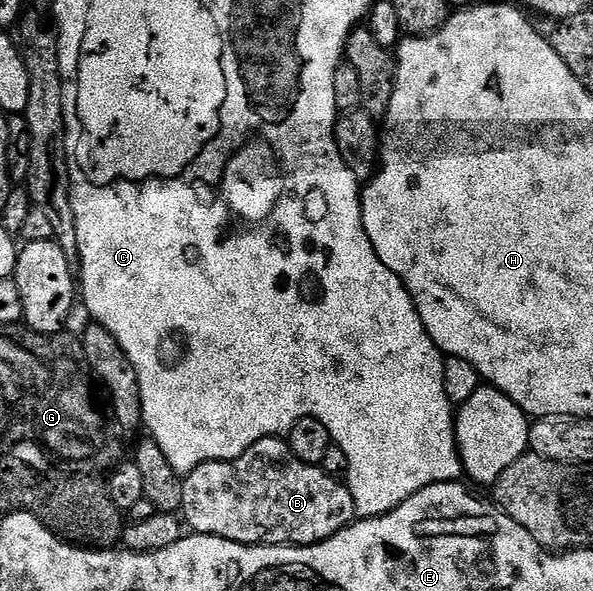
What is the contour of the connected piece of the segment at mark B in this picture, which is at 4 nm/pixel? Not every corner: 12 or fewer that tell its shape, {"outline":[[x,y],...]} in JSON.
{"outline":[[266,436],[185,473],[180,516],[237,544],[318,544],[339,477]]}

